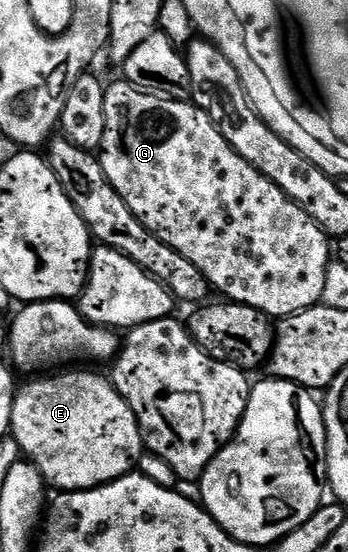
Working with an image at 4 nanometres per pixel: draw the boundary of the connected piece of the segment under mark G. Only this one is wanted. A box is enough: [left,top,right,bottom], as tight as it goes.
[102,79,332,318]

